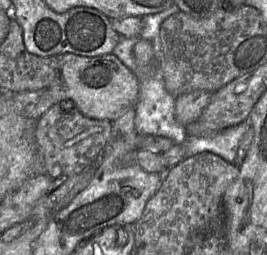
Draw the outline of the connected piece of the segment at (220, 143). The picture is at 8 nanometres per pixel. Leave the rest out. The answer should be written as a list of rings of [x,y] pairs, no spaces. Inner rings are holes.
[[[247,119],[245,122],[214,133],[211,136],[188,136],[182,144],[185,157],[189,158],[203,152],[210,152],[235,165],[239,144],[249,128],[250,122]]]

